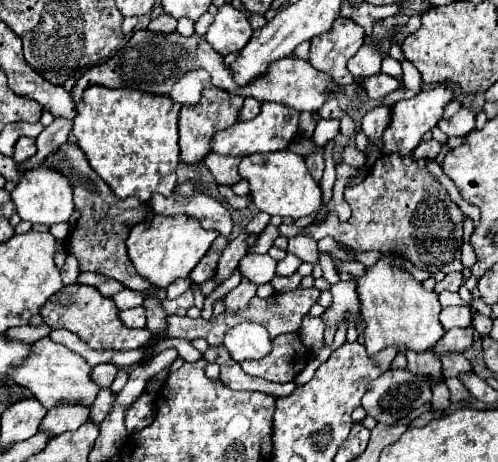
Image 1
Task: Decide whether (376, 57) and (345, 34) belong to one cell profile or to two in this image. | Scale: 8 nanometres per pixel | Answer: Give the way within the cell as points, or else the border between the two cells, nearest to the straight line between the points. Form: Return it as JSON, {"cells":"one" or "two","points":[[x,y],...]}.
{"cells":"two","points":[[358,78],[348,70],[348,60],[360,50],[362,44],[366,41]]}

